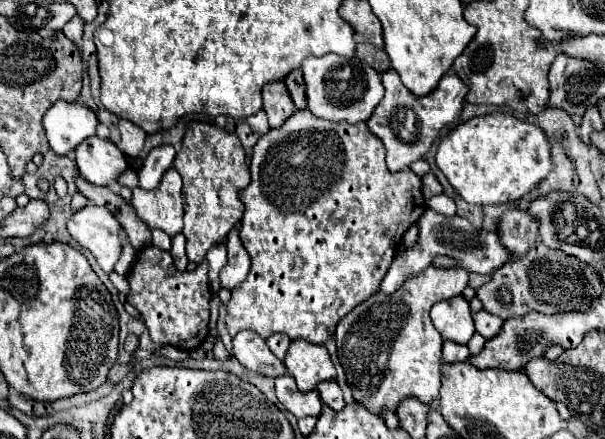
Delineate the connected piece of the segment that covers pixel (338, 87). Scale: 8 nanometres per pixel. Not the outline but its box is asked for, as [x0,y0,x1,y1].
[303,53,385,125]

